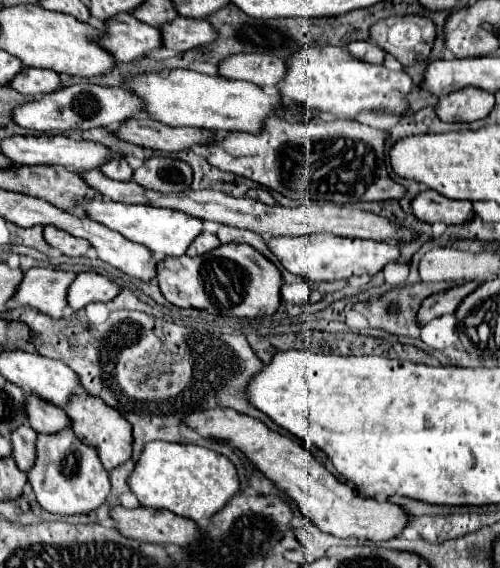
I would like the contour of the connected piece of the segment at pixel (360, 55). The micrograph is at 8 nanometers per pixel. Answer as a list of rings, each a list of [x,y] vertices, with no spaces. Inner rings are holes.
[[[353,41],[353,43],[347,43],[347,51],[351,55],[355,55],[357,59],[367,61],[367,63],[381,65],[383,59],[385,59],[385,51],[381,47],[377,47],[375,43],[369,43],[369,41]]]

